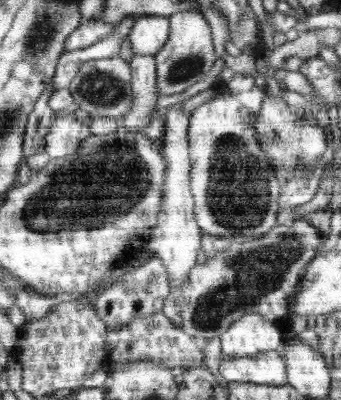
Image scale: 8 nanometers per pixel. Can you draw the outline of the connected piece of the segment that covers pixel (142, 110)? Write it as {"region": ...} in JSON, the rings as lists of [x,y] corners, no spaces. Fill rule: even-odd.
{"region":[[[134,55],[131,59],[133,106],[131,112],[122,118],[123,128],[132,133],[144,133],[151,115],[157,111],[157,101],[161,94],[157,90],[156,59],[152,55]]]}

